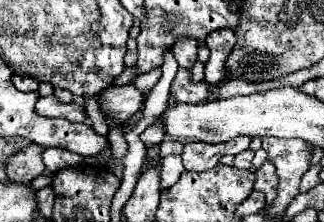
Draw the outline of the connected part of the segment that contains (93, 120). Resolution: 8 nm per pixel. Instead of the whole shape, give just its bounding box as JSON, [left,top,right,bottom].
[84,96,110,134]

